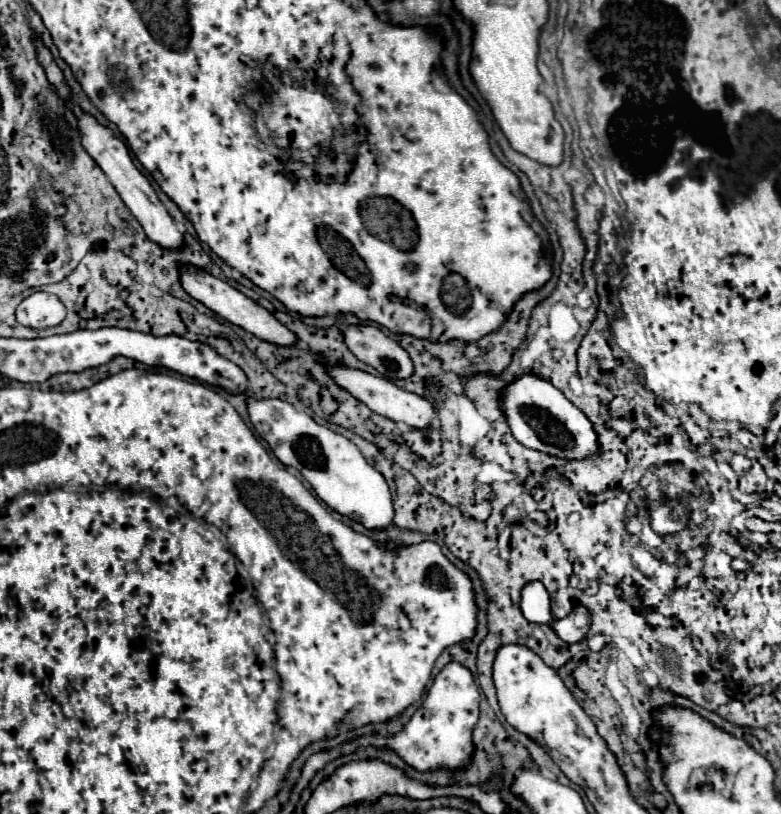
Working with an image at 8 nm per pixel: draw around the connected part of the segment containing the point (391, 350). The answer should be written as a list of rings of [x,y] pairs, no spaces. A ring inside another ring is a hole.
[[[350,324],[342,332],[348,350],[388,380],[412,376],[412,360],[404,348],[372,324]]]

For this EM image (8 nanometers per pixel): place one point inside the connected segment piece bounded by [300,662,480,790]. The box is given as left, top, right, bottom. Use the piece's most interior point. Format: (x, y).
(439, 735)

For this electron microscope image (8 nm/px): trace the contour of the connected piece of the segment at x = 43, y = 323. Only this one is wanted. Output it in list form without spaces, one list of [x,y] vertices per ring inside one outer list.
[[[34,292],[24,298],[16,308],[16,320],[28,328],[50,328],[58,326],[66,316],[62,300],[48,292]]]

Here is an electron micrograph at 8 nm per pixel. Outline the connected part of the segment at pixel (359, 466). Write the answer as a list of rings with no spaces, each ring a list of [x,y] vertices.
[[[248,398],[248,414],[254,430],[268,442],[274,456],[296,468],[322,498],[338,514],[360,522],[368,530],[388,530],[394,524],[392,494],[384,476],[372,468],[362,452],[342,434],[316,424],[306,412],[296,410],[286,400]]]

